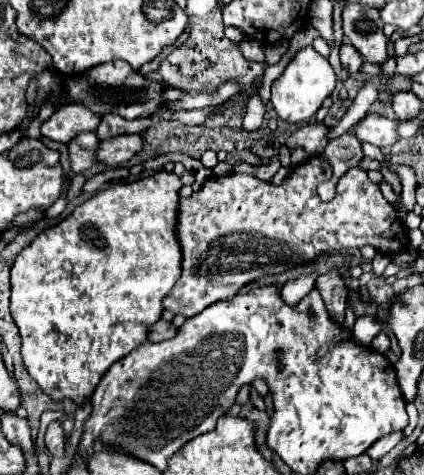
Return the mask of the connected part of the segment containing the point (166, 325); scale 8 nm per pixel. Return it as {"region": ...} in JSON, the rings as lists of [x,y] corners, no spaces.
{"region":[[[158,320],[156,324],[152,324],[148,328],[148,342],[162,342],[162,340],[168,340],[168,338],[174,338],[176,336],[176,326],[172,322],[164,322],[164,320]]]}

